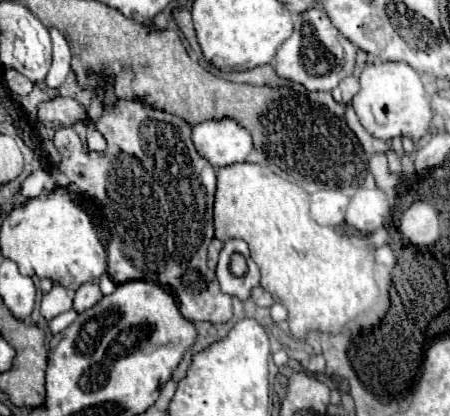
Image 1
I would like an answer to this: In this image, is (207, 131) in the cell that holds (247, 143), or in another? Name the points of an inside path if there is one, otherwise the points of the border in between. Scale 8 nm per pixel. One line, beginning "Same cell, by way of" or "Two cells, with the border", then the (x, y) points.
Same cell, by way of (233, 140)

